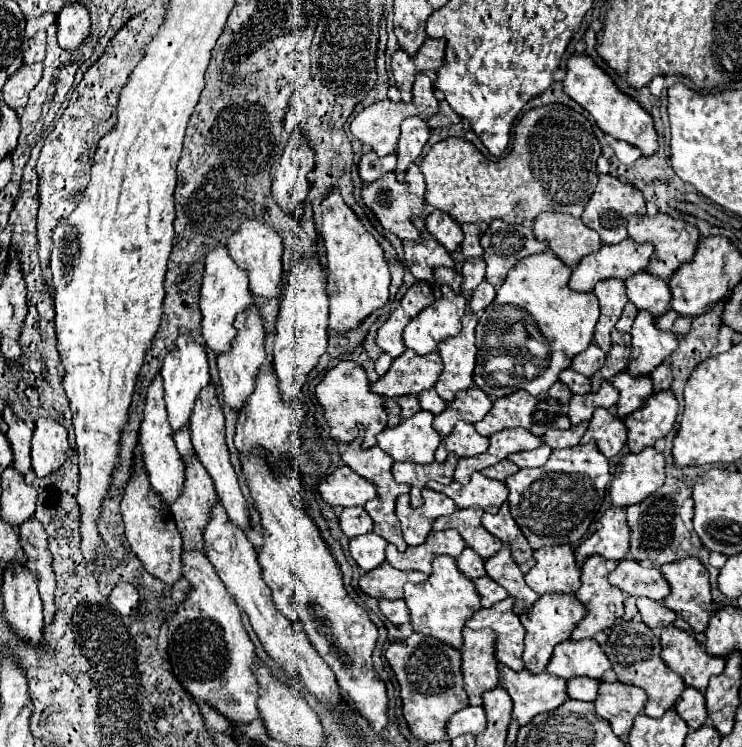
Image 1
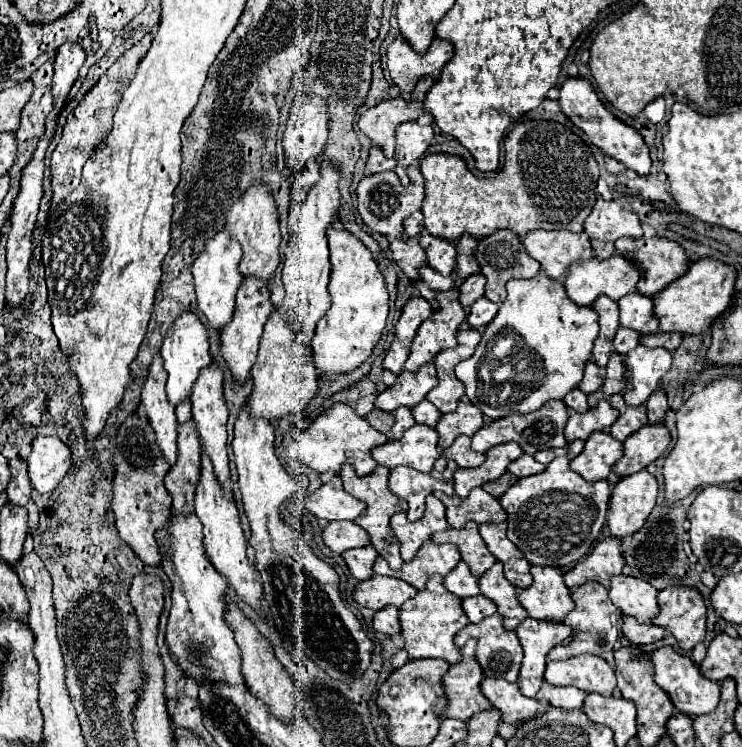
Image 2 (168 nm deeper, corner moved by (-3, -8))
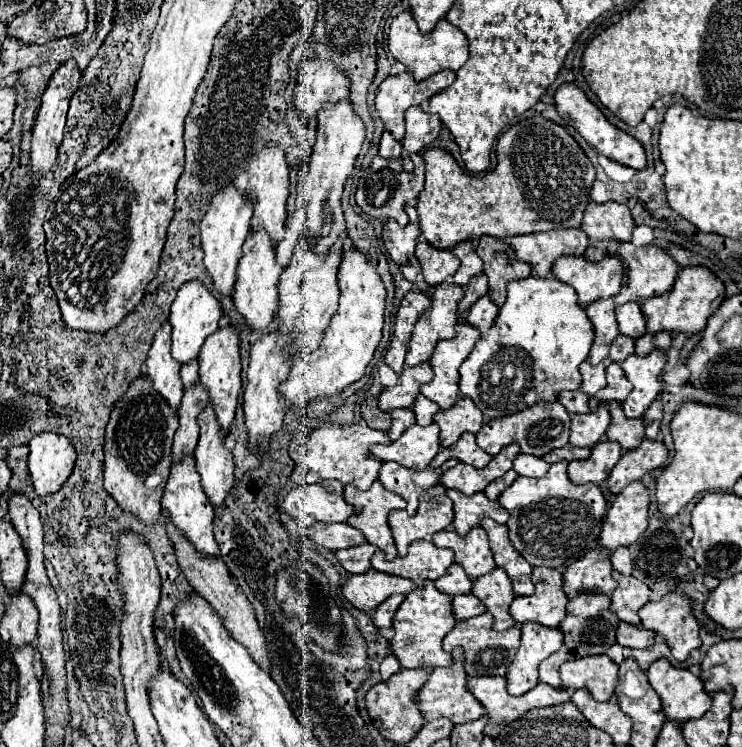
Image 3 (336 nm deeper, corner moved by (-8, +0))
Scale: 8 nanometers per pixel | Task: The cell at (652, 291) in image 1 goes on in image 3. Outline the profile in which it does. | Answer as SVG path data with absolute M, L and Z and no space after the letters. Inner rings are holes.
M630 300L622 306L616 306L616 318L618 318L618 330L626 336L642 336L646 334L646 320L640 310L640 302Z

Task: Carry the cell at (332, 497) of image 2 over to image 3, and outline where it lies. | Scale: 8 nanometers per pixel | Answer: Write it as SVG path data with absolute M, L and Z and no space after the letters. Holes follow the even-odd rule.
M338 480L296 486L286 494L282 506L294 518L308 514L320 522L346 522L354 512L354 506L344 500L344 486Z

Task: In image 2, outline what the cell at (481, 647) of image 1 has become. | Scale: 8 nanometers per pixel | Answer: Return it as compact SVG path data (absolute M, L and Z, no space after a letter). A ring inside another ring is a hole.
M467 640L461 648L461 662L449 666L443 676L443 692L447 696L447 708L439 718L469 720L475 712L491 710L491 702L483 696L479 684L483 680L481 668L475 660L475 640Z

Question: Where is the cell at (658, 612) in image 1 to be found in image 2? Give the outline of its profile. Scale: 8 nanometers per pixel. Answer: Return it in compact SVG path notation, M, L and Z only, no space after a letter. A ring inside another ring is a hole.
M625 618L621 632L631 644L641 646L641 644L653 644L661 640L665 634L665 628L659 628L655 624L639 624L635 618Z

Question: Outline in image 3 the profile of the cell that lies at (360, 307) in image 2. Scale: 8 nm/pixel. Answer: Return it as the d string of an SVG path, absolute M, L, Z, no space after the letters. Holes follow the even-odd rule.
M352 248L340 254L342 262L338 266L338 286L340 286L340 306L338 312L332 316L330 328L320 342L320 346L296 358L288 380L280 386L280 394L286 402L304 406L306 402L326 394L332 396L346 388L348 384L360 380L368 362L372 360L380 340L382 340L382 326L384 326L384 308L386 308L386 286L368 258Z

